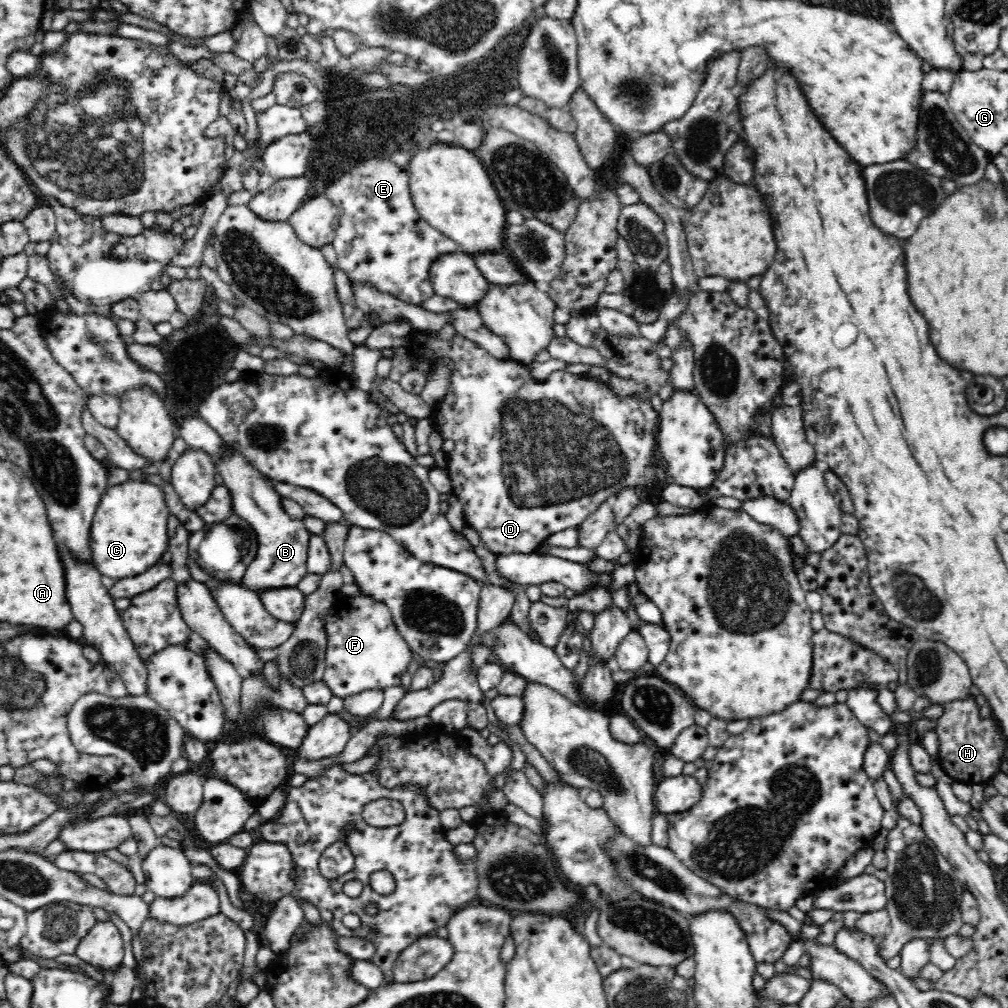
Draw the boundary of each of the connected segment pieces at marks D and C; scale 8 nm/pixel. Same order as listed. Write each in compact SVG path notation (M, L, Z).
M416 331L414 345L411 345L411 347L415 355L415 357L411 358L413 360L411 368L419 370L426 377L428 377L428 372L432 370L432 360L441 358L441 362L449 362L451 375L448 390L446 396L431 407L430 419L443 440L454 440L454 449L448 453L444 467L452 481L452 494L456 496L462 505L466 524L477 530L480 537L482 537L482 541L484 541L484 547L488 548L492 553L496 555L536 553L536 550L546 542L551 534L556 534L558 531L566 530L566 528L576 528L594 510L598 510L598 506L602 502L613 500L624 488L640 489L648 492L648 490L658 488L664 482L666 485L672 483L667 478L666 465L662 460L660 447L656 443L656 436L659 436L658 422L661 421L661 417L658 416L658 412L652 407L650 401L642 401L634 394L620 397L614 393L612 386L609 384L604 385L604 383L598 383L594 379L588 379L584 374L571 374L564 369L553 371L544 380L537 380L528 371L527 365L522 365L522 363L510 358L496 358L480 348L478 344L467 340L460 334L456 334L450 340L441 340L437 332Z
M129 479L120 485L109 487L100 500L90 529L90 544L94 566L100 574L124 580L142 574L160 562L168 544L167 520L170 516L164 502L162 487L145 480Z

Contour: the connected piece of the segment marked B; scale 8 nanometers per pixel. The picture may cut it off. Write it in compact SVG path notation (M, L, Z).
M224 442L224 450L218 458L213 458L216 472L224 479L224 486L232 497L233 514L243 518L256 534L258 550L254 560L246 568L241 582L244 587L257 592L268 589L286 589L296 587L306 576L308 542L311 532L303 520L286 514L281 505L282 496L274 490L274 482L264 475L241 452Z

